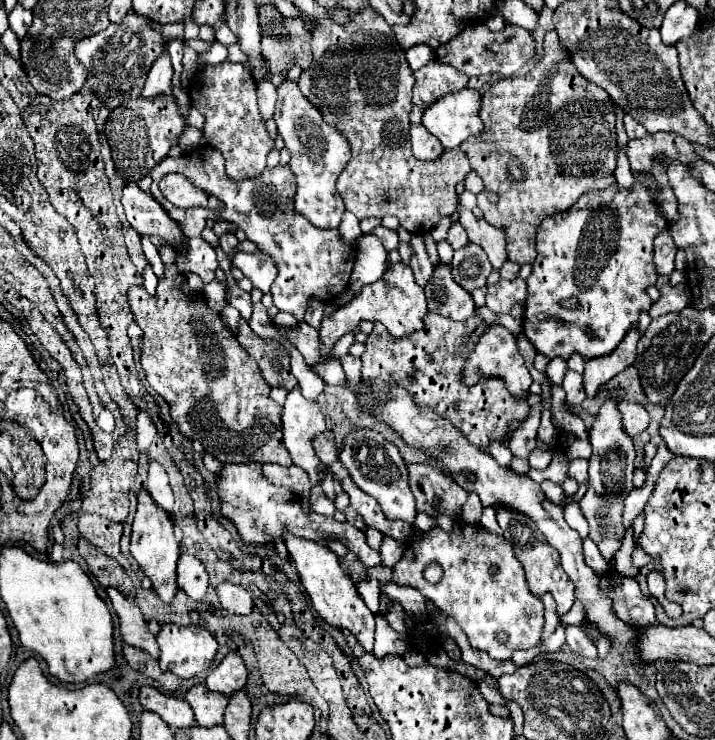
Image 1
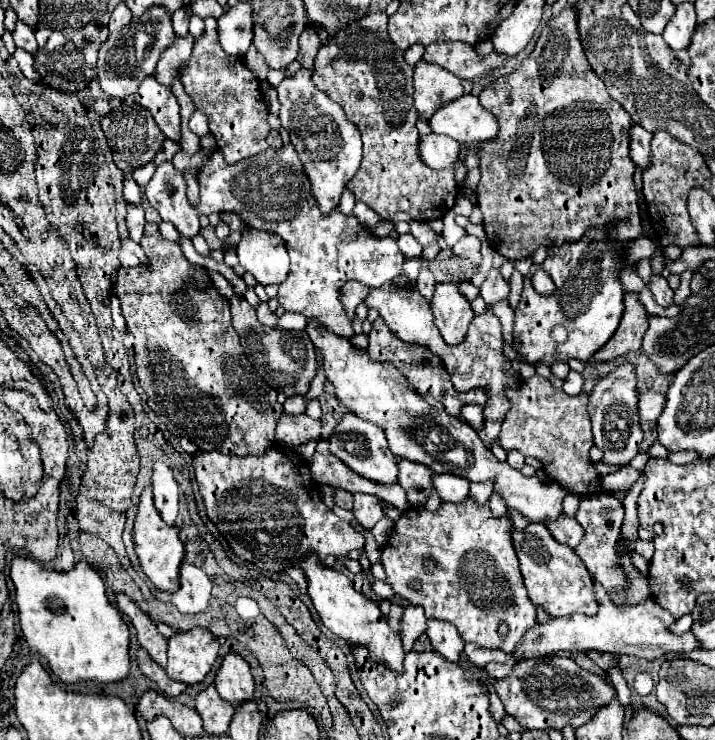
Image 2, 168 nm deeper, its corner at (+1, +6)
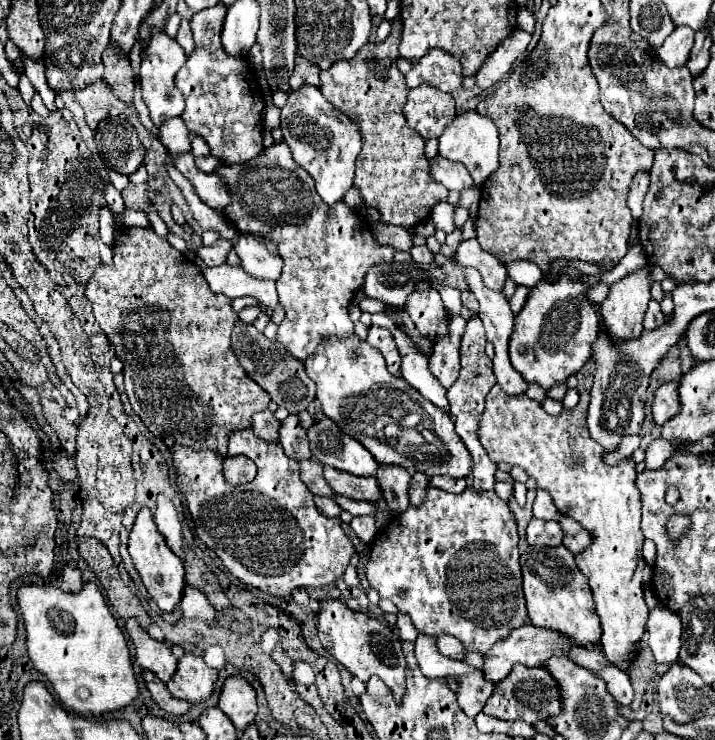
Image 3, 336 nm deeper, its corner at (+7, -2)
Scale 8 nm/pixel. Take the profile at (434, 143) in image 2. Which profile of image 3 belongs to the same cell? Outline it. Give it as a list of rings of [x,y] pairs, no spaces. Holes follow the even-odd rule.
[[[437,156],[435,160],[431,160],[431,176],[437,182],[441,182],[447,190],[461,192],[463,188],[479,188],[463,164],[445,160],[443,156]]]

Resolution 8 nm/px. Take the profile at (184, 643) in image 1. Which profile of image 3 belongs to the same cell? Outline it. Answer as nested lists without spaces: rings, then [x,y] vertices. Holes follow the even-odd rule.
[[[187,652],[185,658],[179,660],[177,672],[167,684],[169,692],[185,700],[189,704],[199,704],[211,698],[217,682],[217,670],[209,668],[199,654]]]

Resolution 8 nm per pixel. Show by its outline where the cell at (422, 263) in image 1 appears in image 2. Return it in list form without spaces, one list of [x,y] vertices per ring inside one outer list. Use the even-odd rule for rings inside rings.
[[[421,266],[415,286],[417,286],[417,290],[421,292],[421,296],[425,296],[427,300],[431,300],[433,290],[435,290],[435,278],[433,278],[433,274],[431,274],[431,270],[429,270],[427,266]]]

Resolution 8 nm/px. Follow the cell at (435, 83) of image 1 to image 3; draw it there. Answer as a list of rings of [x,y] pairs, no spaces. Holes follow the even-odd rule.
[[[427,84],[409,92],[403,114],[411,128],[415,128],[425,140],[439,138],[445,126],[455,118],[455,100]]]

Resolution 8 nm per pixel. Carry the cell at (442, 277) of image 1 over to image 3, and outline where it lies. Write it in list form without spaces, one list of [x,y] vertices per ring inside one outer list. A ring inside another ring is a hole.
[[[453,316],[449,322],[449,336],[443,336],[433,344],[429,370],[445,390],[449,390],[459,376],[459,342],[465,324],[467,322],[461,316]]]

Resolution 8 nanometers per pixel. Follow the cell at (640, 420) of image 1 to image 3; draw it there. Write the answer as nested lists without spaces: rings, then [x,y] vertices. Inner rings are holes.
[[[667,382],[657,388],[653,402],[653,418],[655,424],[665,424],[681,410],[681,400],[677,400],[677,382]]]

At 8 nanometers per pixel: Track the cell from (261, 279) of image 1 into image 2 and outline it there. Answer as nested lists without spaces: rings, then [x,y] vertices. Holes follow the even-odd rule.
[[[245,228],[237,244],[239,264],[255,276],[259,284],[281,284],[289,272],[289,256],[281,236]]]

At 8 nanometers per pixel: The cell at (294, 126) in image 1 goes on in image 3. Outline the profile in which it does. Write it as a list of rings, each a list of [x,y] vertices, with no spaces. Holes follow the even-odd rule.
[[[303,84],[299,90],[289,92],[287,104],[285,104],[285,108],[281,108],[281,128],[283,128],[283,138],[289,144],[295,162],[317,180],[317,192],[323,198],[323,202],[335,204],[337,200],[341,200],[353,184],[355,160],[363,146],[357,124],[353,124],[353,120],[349,120],[349,116],[345,116],[339,108],[335,108],[331,102],[327,102],[323,98],[323,94],[319,92],[319,88],[315,88],[311,84]]]

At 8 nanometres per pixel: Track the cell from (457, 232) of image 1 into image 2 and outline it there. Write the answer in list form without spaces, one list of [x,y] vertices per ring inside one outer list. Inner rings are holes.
[[[465,234],[465,236],[453,246],[453,254],[469,258],[473,264],[481,264],[481,240],[479,240],[477,236]]]

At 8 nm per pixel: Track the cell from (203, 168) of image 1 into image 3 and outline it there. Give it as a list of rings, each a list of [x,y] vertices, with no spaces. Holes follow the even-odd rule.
[[[285,142],[263,150],[245,164],[223,166],[217,172],[231,188],[231,204],[225,208],[225,216],[239,232],[269,236],[285,262],[276,288],[287,316],[279,324],[277,340],[291,356],[305,362],[323,336],[353,336],[347,306],[359,292],[367,270],[381,260],[393,260],[395,250],[381,246],[365,220],[343,200],[327,206],[315,190],[315,180],[293,160]]]

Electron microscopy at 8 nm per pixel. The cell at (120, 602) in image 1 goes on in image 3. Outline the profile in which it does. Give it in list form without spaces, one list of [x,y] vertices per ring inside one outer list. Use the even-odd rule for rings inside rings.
[[[127,620],[125,624],[127,634],[131,636],[135,650],[137,650],[137,664],[145,670],[155,672],[165,684],[171,680],[173,672],[177,670],[177,658],[171,654],[171,648],[165,642],[153,640],[137,620]]]

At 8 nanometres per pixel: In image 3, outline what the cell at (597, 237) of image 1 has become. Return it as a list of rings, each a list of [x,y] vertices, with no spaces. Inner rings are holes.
[[[543,276],[543,280],[531,288],[527,304],[515,316],[515,330],[509,342],[511,364],[525,382],[549,390],[577,374],[591,358],[591,346],[597,340],[601,316],[599,308],[585,298],[587,288],[585,282],[569,280],[567,276],[555,282]]]

